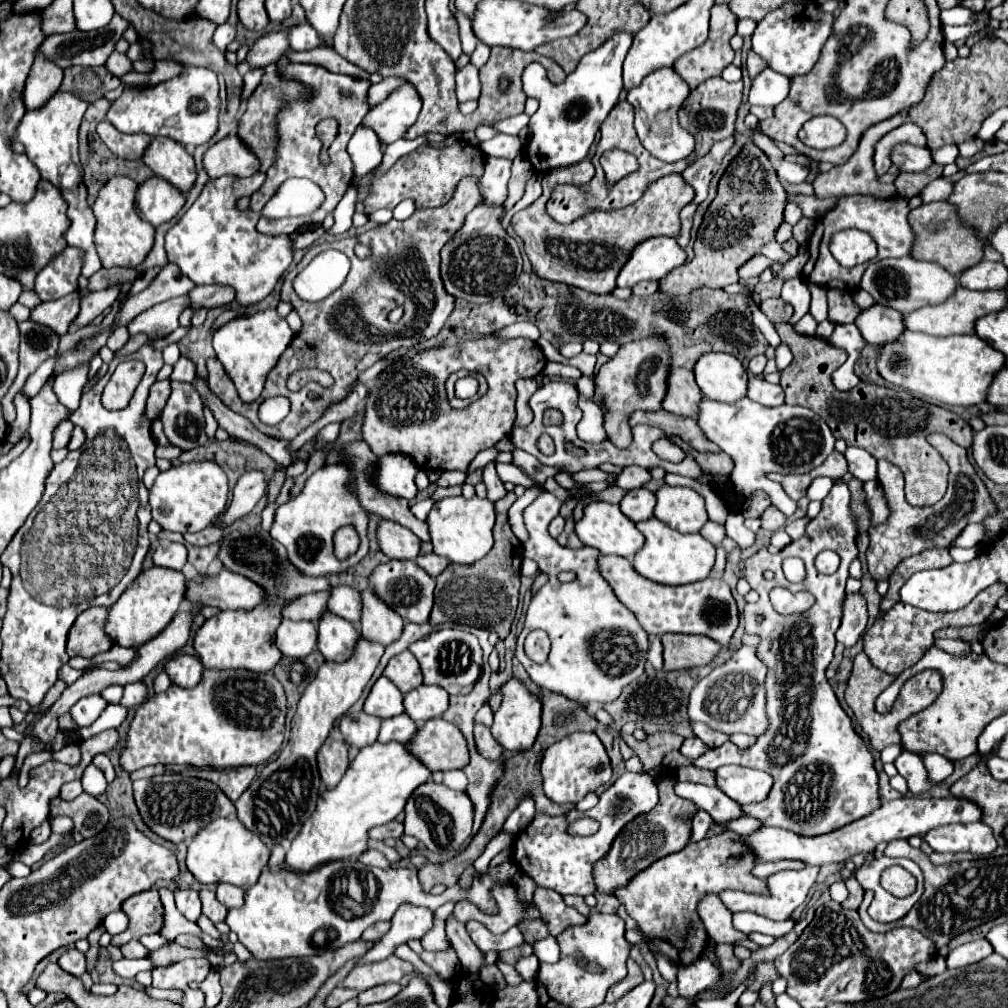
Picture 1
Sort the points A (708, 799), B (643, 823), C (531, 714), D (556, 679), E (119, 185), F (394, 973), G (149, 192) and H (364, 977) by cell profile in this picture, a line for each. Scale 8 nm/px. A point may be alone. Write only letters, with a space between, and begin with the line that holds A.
A
B
C
D
E
F H
G

